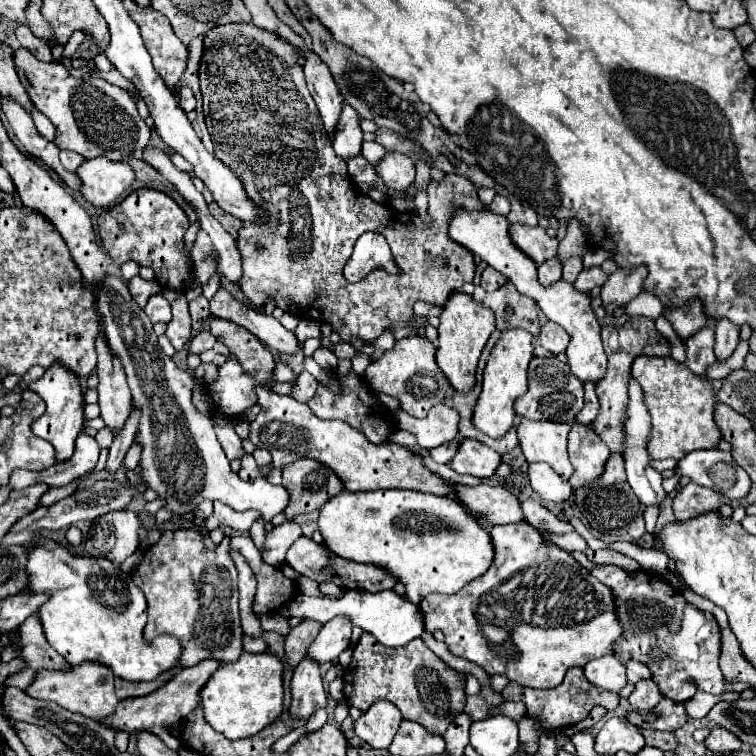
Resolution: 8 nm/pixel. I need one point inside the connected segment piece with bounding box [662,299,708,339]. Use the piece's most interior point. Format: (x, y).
(690, 318)

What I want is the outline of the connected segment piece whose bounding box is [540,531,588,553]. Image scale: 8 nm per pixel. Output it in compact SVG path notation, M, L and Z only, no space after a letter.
M576 531L566 533L566 535L550 535L550 533L540 533L540 535L546 537L546 539L550 539L552 543L556 543L560 549L564 549L568 553L572 553L572 551L584 551L588 547L586 541Z

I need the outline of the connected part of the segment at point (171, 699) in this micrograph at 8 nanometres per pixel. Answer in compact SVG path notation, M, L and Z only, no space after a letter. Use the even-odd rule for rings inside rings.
M206 659L194 667L188 669L180 669L180 673L168 681L166 685L162 685L158 691L146 695L146 697L134 697L134 699L124 699L118 703L114 715L110 715L110 719L106 719L106 727L116 729L116 731L126 731L126 733L138 733L138 731L150 731L156 737L160 737L164 741L166 747L178 751L180 743L178 739L174 739L170 735L170 727L178 725L190 711L194 711L198 707L198 693L200 689L206 685L206 681L212 677L212 673L220 667L220 663L216 663L214 659Z

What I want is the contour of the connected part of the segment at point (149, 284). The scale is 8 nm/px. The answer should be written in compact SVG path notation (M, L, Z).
M134 277L134 279L128 283L128 289L130 289L134 301L136 301L140 307L146 307L146 301L150 299L150 295L162 291L162 289L160 289L160 283L156 283L156 279L154 279L154 281L144 281L142 277Z

